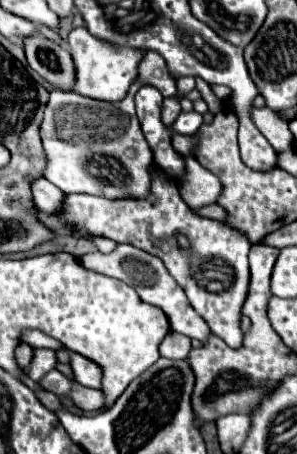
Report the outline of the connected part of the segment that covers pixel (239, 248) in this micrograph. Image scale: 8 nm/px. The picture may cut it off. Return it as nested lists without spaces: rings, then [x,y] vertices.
[[[152,166],[148,172],[152,176],[152,190],[148,198],[106,200],[88,194],[66,194],[58,214],[46,214],[38,210],[38,206],[32,208],[32,214],[54,232],[58,228],[66,228],[82,238],[104,236],[118,244],[124,242],[158,256],[178,286],[182,286],[192,308],[204,318],[210,330],[230,348],[238,348],[242,344],[240,316],[248,294],[248,252],[252,244],[246,240],[246,236],[230,230],[222,222],[194,214],[180,198],[176,182],[166,178],[162,170]]]

